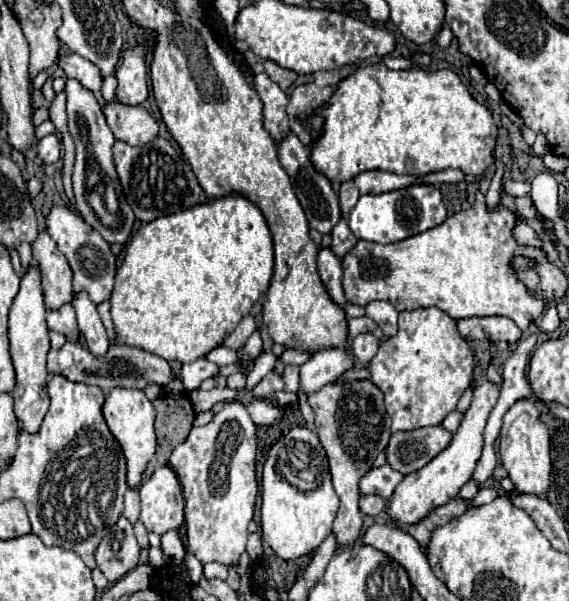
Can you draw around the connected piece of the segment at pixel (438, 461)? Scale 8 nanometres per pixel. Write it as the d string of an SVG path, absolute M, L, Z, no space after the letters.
M491 381L475 387L473 403L465 411L465 417L463 417L457 433L453 435L451 445L445 451L441 451L441 455L437 455L423 469L405 475L405 479L395 487L395 491L391 495L391 503L387 507L387 517L391 521L403 523L403 525L415 525L423 517L427 517L433 509L437 509L437 507L445 505L447 501L451 501L453 497L457 497L459 489L471 479L471 475L475 471L475 463L481 457L483 429L485 429L485 423L487 423L487 417L489 417L493 405L499 399L499 391L501 391L501 385L491 383Z

